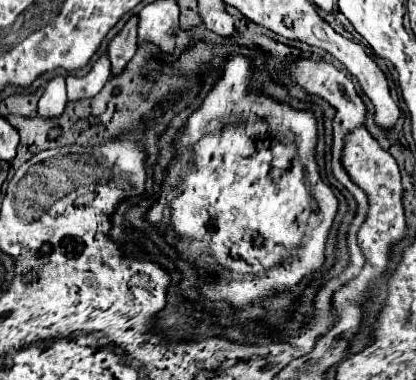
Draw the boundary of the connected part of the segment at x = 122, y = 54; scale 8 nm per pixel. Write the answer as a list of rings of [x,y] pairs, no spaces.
[[[132,16],[126,22],[126,26],[122,28],[122,32],[110,42],[108,56],[110,56],[110,64],[112,64],[112,76],[122,74],[126,64],[136,54],[136,48],[138,48],[138,42],[136,42],[136,24],[138,24],[138,20],[136,18],[138,16]]]

